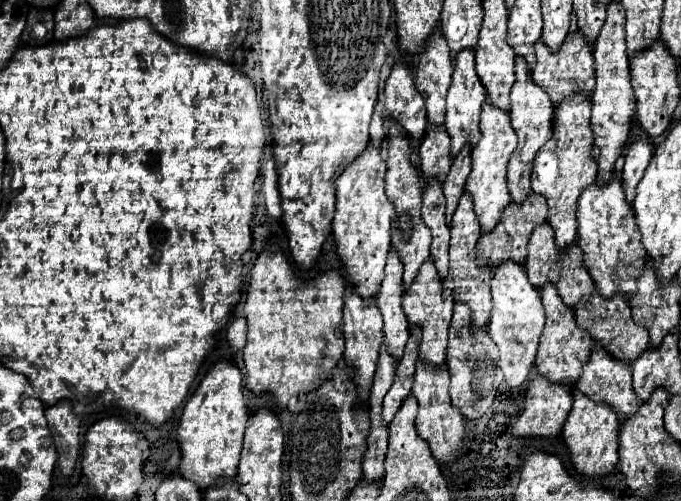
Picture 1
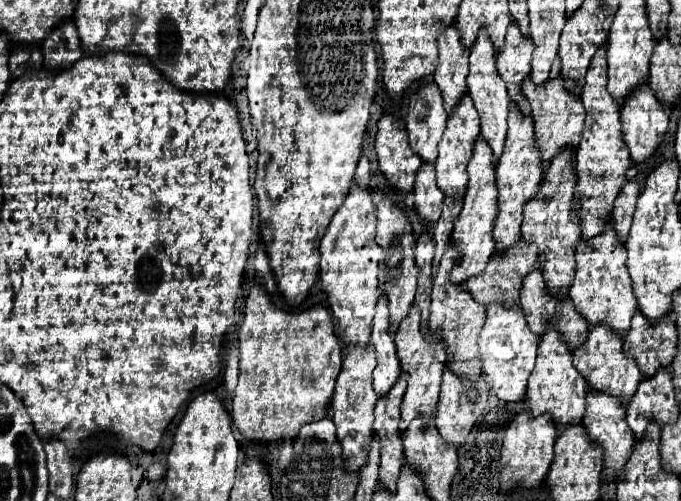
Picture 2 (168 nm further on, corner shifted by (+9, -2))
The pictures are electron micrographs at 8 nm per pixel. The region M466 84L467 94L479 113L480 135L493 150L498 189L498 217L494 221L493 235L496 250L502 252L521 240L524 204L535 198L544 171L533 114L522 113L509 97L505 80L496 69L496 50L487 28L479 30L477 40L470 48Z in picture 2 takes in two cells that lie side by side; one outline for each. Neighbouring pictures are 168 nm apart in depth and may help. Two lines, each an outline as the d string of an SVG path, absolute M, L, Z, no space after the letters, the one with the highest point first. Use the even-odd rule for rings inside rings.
M487 28L479 30L469 54L469 69L466 78L467 94L471 97L480 118L480 135L491 145L494 164L498 163L504 149L508 131L508 111L512 99L509 97L505 80L496 69L496 50Z
M511 102L508 111L508 131L504 149L496 163L496 183L498 189L498 217L494 221L494 244L496 250L512 248L521 240L521 223L523 208L526 202L535 198L539 184L542 182L544 171L541 162L541 152L537 148L536 128L533 114L524 114Z

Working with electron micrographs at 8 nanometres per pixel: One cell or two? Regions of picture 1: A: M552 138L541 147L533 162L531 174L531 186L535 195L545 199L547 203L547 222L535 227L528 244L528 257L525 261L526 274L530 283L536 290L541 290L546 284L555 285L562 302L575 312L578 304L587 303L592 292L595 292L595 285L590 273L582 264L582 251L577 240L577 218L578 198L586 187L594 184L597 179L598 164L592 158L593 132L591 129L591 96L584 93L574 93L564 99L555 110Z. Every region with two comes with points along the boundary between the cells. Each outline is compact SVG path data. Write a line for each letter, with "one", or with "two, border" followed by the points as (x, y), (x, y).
A: two, border (546, 222), (553, 230), (555, 246), (561, 252), (575, 240)

